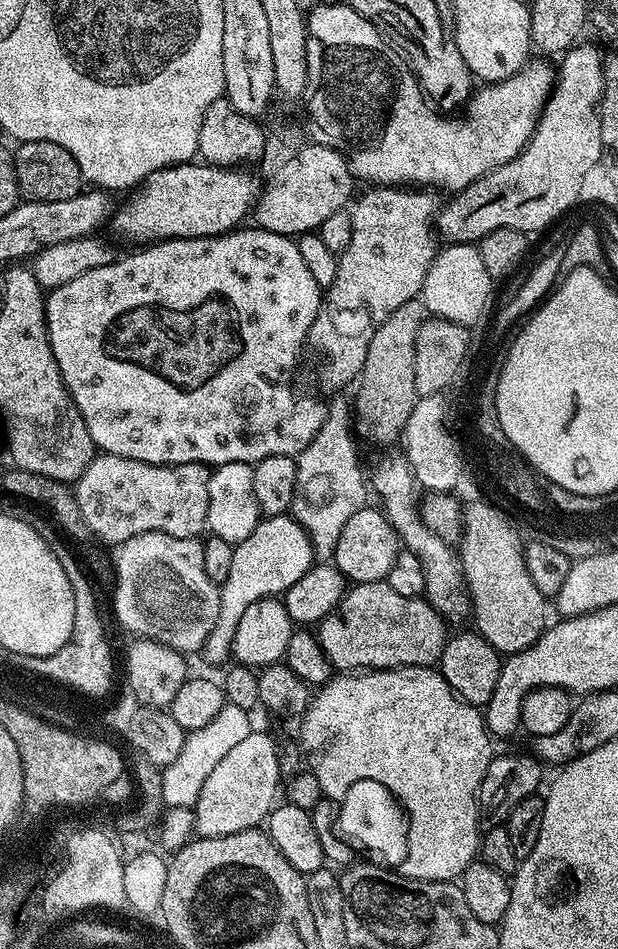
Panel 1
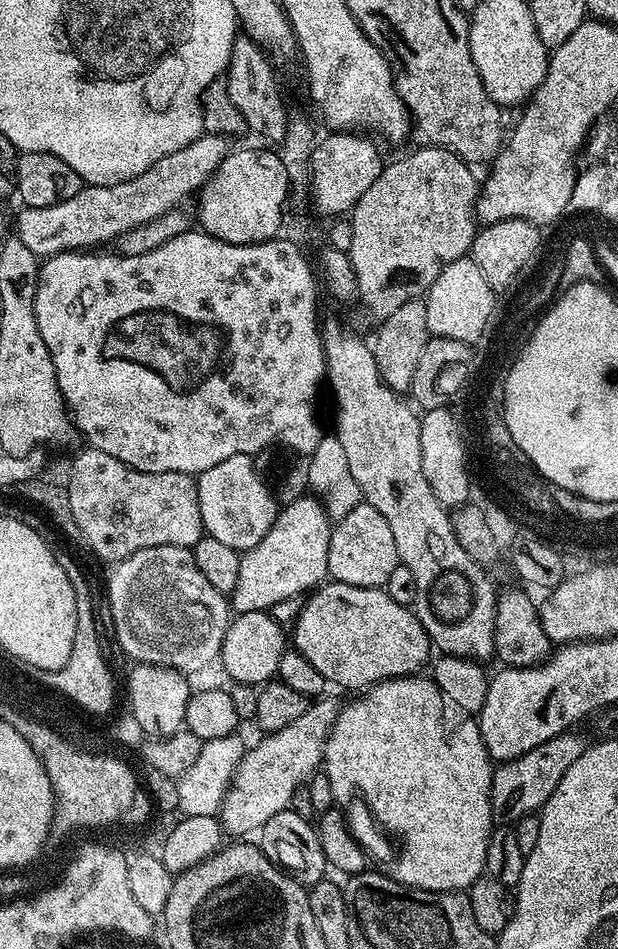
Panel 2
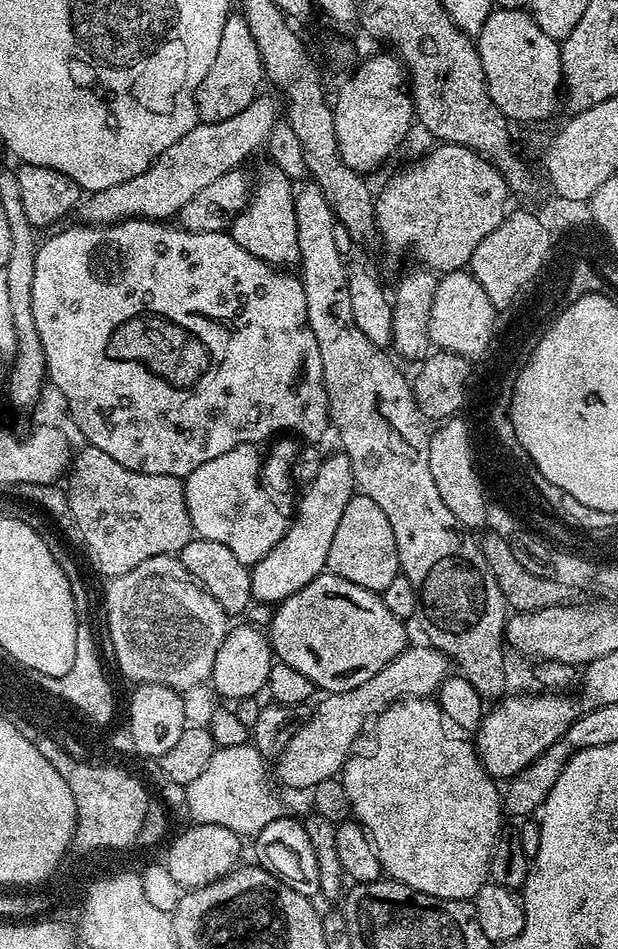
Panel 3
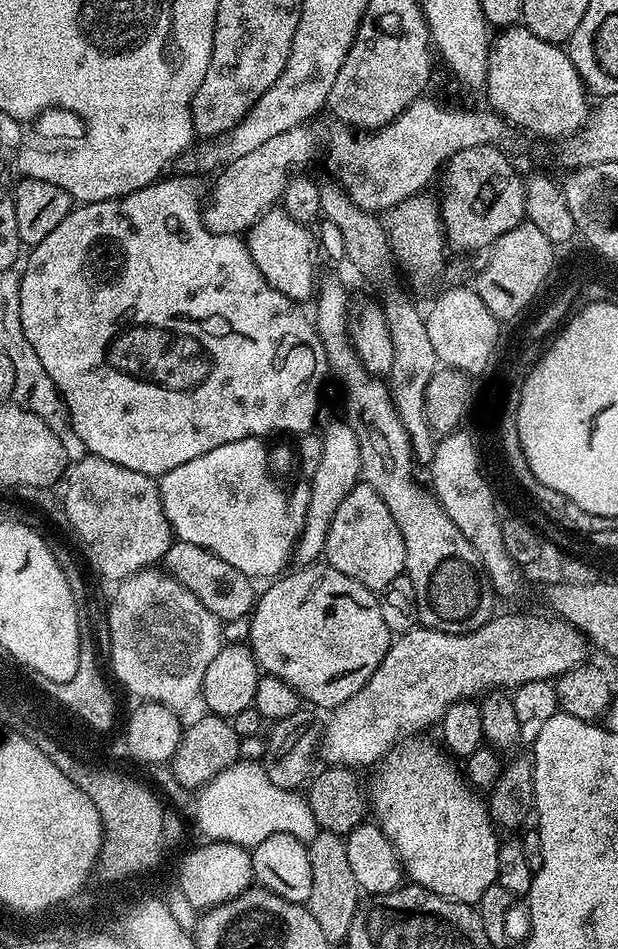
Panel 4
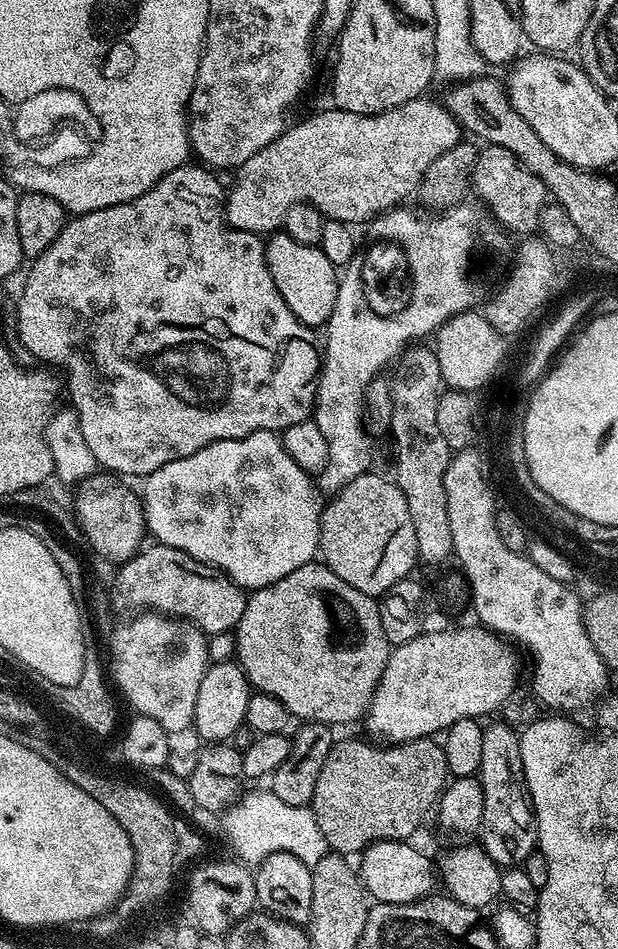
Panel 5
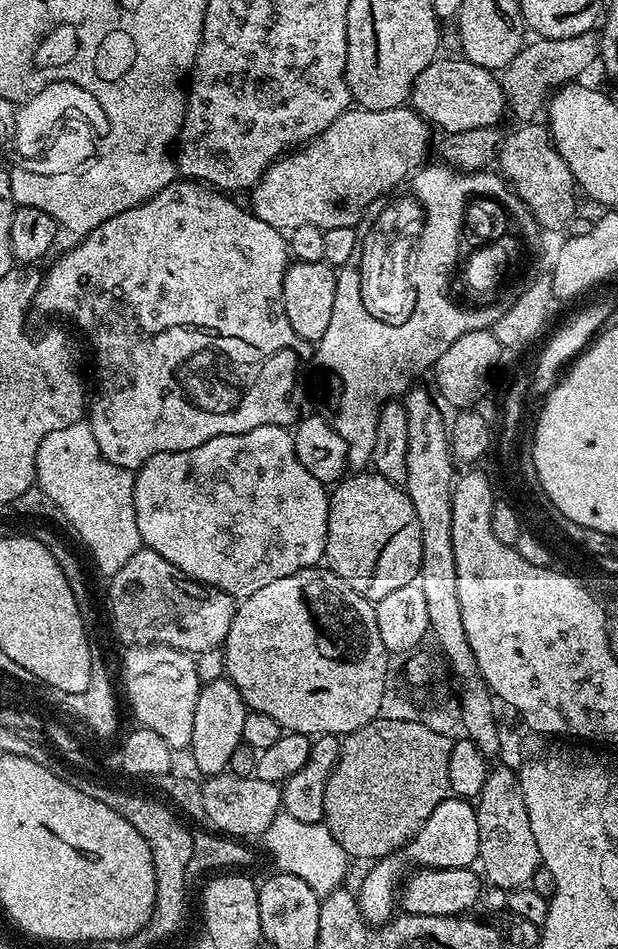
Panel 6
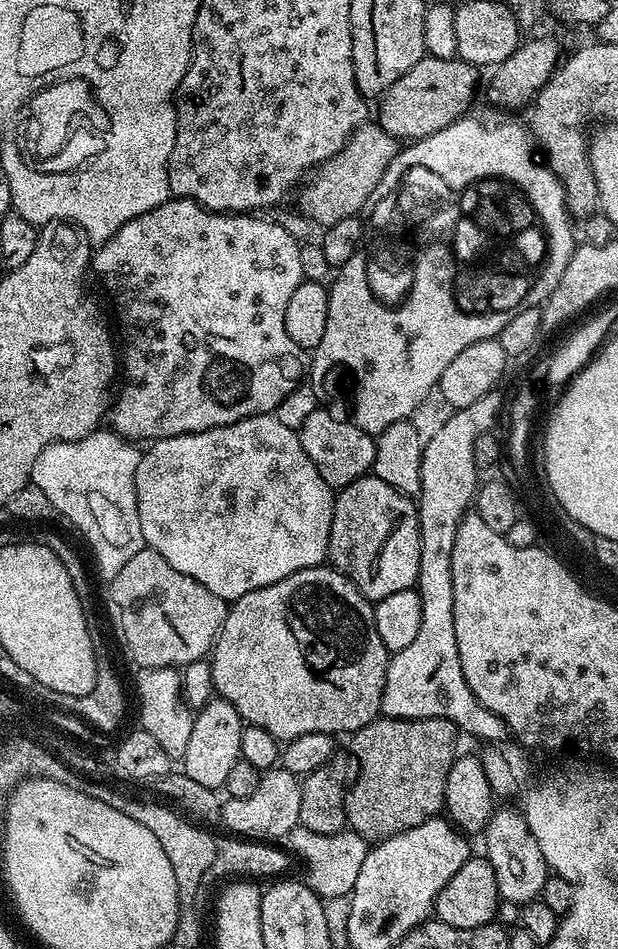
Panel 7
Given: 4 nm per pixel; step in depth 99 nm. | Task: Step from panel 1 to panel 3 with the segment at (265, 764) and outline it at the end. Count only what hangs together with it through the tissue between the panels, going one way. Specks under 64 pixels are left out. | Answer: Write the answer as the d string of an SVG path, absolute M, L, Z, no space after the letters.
M423 647L405 648L398 658L394 658L394 662L382 666L382 670L378 670L370 682L362 682L362 686L354 686L354 690L327 693L323 697L324 701L311 709L308 719L294 734L294 738L290 738L283 754L278 757L276 772L274 768L275 779L277 776L288 788L311 790L318 782L339 777L369 721L396 700L409 696L431 697L448 679L450 661L437 648Z

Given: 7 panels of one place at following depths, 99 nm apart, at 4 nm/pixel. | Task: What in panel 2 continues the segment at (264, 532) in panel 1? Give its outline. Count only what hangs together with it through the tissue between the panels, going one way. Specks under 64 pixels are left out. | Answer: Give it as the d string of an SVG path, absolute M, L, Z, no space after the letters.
M306 494L277 511L266 538L240 557L238 582L230 593L233 613L267 612L291 596L313 591L328 576L333 521L315 495Z

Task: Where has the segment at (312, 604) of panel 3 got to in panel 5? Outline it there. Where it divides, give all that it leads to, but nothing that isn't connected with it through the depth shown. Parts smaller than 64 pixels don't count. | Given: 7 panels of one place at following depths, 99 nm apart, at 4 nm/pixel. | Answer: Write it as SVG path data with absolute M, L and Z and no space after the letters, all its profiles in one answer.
M322 562L298 566L298 570L294 570L294 574L286 574L286 578L278 578L278 582L274 582L270 586L255 589L249 595L246 610L242 610L242 618L236 624L234 631L236 634L235 659L238 661L240 669L246 674L249 685L255 691L265 692L278 698L278 702L282 702L282 706L286 706L288 713L297 721L315 722L329 726L352 724L356 719L357 723L367 713L368 703L372 701L372 691L375 690L382 678L382 670L386 666L390 651L388 639L382 630L379 603L373 597L362 594L362 590L354 590L354 586L342 582L342 578L338 578L338 574L331 572Z

